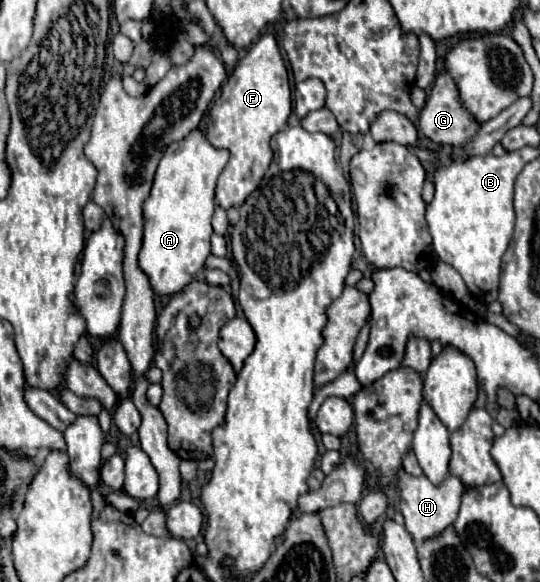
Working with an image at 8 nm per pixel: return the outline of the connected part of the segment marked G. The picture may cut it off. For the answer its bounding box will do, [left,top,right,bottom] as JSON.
[420,72,480,146]

